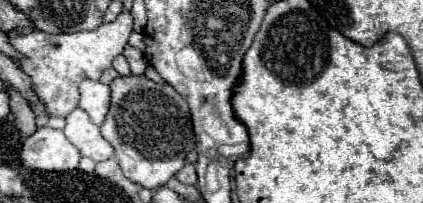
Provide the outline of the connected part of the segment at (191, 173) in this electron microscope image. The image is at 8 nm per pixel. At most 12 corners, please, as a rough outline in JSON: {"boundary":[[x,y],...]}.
{"boundary":[[190,161],[176,173],[186,185],[196,185],[196,169]]}

